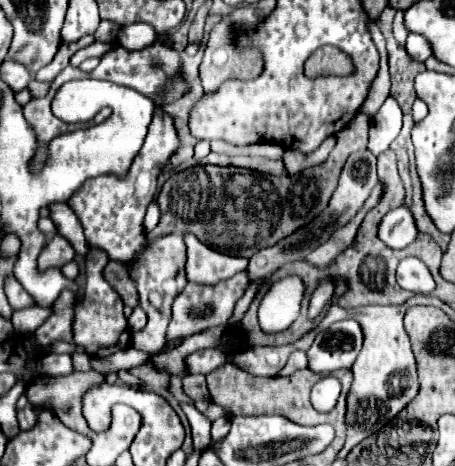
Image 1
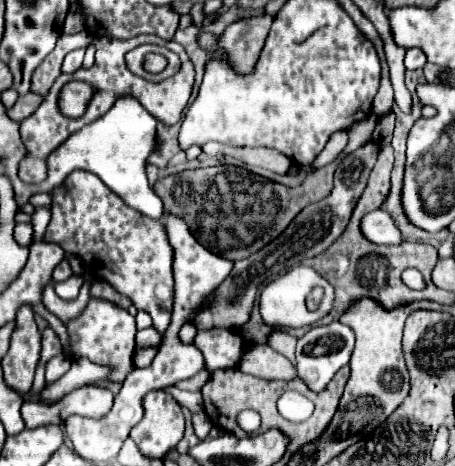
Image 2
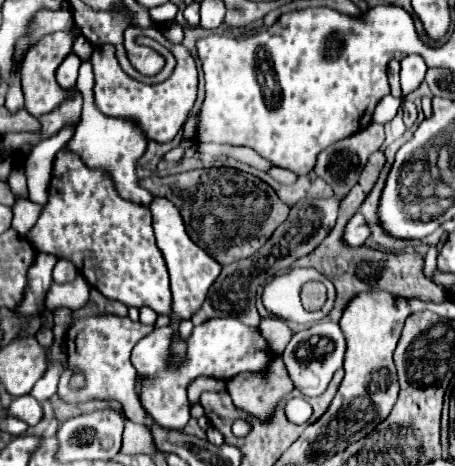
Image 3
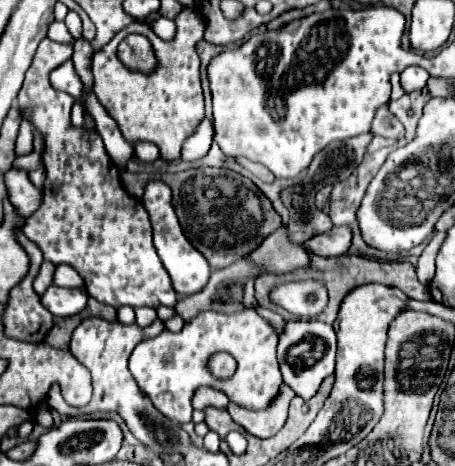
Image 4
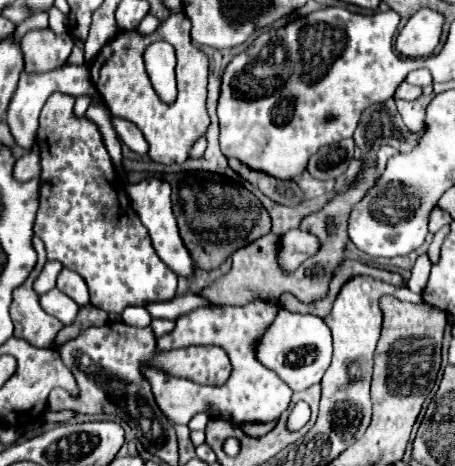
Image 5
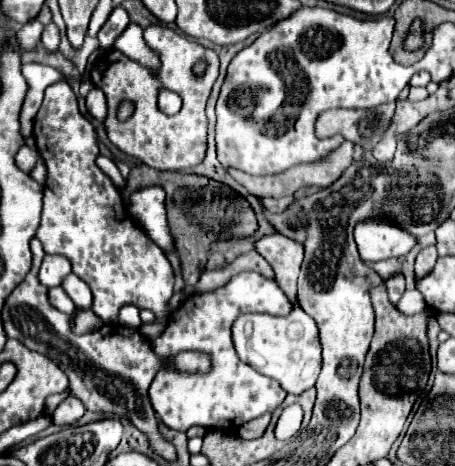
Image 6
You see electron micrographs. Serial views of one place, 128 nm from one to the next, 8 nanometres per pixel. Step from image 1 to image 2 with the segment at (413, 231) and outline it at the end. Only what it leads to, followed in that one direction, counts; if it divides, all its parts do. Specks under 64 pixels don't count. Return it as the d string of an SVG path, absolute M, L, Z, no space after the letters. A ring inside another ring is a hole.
M374 210L362 220L362 232L374 244L400 244L402 234L386 210Z

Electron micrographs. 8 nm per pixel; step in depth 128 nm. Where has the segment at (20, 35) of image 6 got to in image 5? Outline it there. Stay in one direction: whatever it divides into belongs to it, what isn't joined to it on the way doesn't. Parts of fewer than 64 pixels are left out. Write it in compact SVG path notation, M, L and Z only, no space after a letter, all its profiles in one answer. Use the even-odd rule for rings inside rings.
M50 28L32 30L32 32L24 34L22 40L24 40L22 52L24 52L28 74L48 72L52 68L66 64L70 52L74 48L74 38L68 32L54 34Z

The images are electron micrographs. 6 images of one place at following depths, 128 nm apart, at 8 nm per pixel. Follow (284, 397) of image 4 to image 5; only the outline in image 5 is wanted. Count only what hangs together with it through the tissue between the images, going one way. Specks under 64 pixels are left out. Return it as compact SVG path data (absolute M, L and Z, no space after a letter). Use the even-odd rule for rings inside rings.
M278 420L264 422L264 424L240 424L240 428L242 428L248 436L264 436L264 434L268 434L276 424L278 424Z

